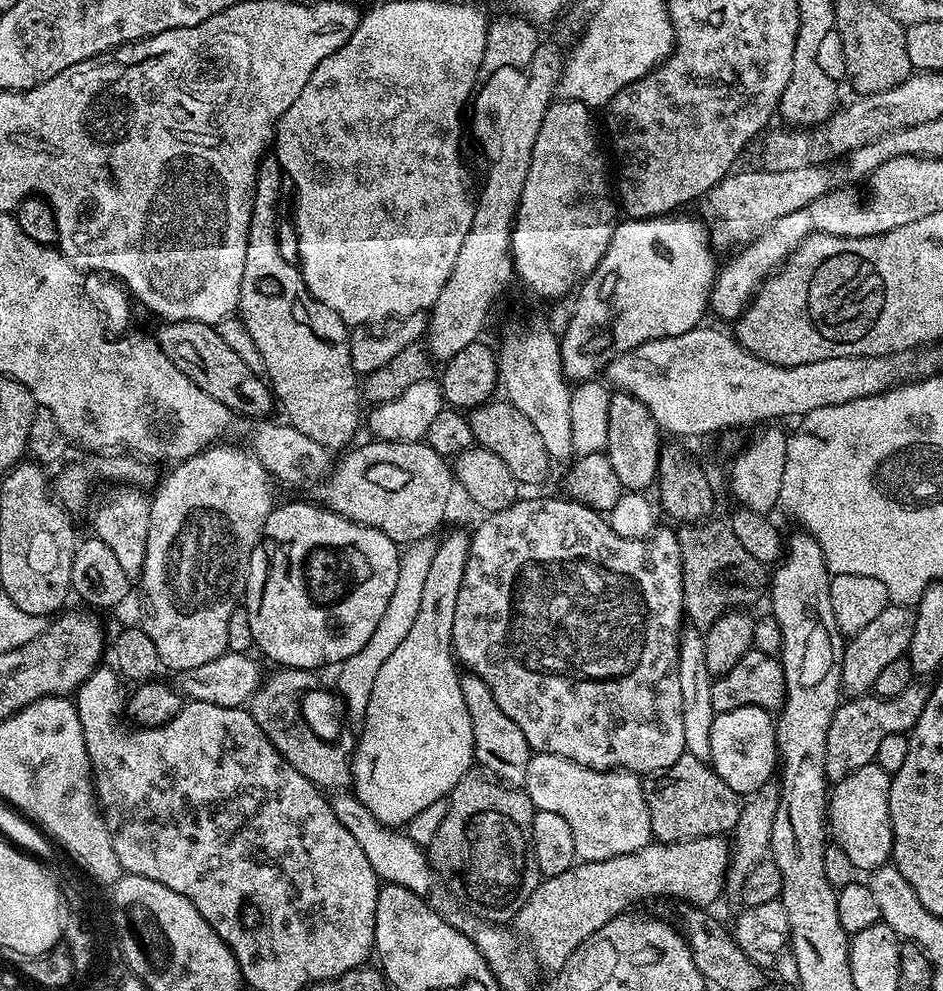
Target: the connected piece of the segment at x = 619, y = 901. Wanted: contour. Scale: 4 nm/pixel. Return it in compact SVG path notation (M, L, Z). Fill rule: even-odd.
M723 835L719 836L703 836L697 840L684 840L680 844L662 844L659 842L653 842L648 844L642 850L637 852L631 852L630 854L624 854L622 856L615 856L609 860L590 860L587 862L580 862L575 865L573 871L563 872L557 876L550 876L541 879L539 886L534 890L534 894L530 894L530 898L526 902L526 906L522 906L522 910L516 916L514 921L514 928L521 937L522 935L528 939L528 944L532 947L532 956L536 959L535 967L541 968L544 972L552 972L551 974L559 973L560 969L563 968L566 961L570 958L570 954L574 954L574 950L578 950L578 946L584 941L589 940L589 938L594 935L598 930L602 930L602 926L606 926L611 922L611 920L616 919L617 916L627 913L628 908L631 904L636 903L638 900L646 900L650 896L673 896L676 900L684 900L685 905L691 906L693 908L707 909L708 904L712 904L720 896L720 891L725 891L726 881L728 879L728 862L730 859L730 844Z

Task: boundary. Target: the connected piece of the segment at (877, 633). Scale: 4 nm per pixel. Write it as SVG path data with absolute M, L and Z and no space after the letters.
M889 603L887 608L874 618L874 622L851 637L844 646L844 661L842 662L842 678L840 679L843 691L853 697L872 692L874 682L890 662L901 659L910 646L910 638L914 638L916 622L915 611L911 607Z

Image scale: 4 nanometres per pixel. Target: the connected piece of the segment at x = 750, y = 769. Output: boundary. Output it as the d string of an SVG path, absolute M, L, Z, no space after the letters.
M742 706L729 712L717 712L714 726L710 726L710 766L741 798L757 792L767 780L773 779L778 768L778 749L776 746L776 721L773 713L758 706Z

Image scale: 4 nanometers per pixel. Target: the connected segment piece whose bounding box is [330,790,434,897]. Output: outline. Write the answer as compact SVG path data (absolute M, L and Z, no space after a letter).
M337 791L331 797L330 803L338 822L342 822L342 826L346 826L346 830L350 830L350 834L354 834L358 846L362 846L362 854L366 854L370 866L374 866L374 874L378 879L384 884L406 886L406 890L419 896L427 897L429 895L428 891L432 888L434 873L432 865L428 862L425 849L421 845L415 844L403 831L378 822L362 806L362 802L349 791Z

